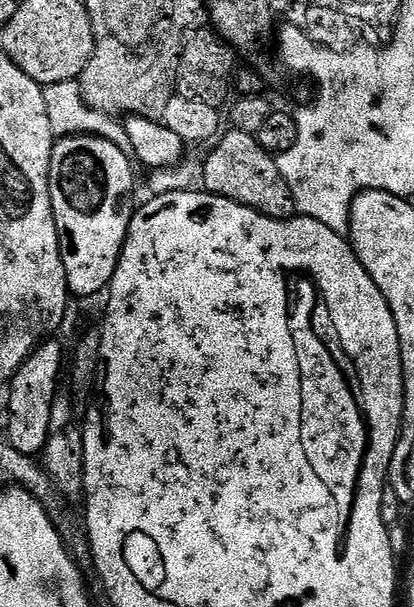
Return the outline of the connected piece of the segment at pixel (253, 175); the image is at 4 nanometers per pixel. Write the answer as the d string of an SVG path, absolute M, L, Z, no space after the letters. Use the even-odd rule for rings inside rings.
M228 130L211 145L211 148L212 153L206 158L203 157L202 160L203 191L212 192L222 198L230 198L242 206L250 206L270 218L288 220L297 215L296 203L290 194L290 186L286 186L278 170L276 157L266 154L266 150L258 146L255 136Z

